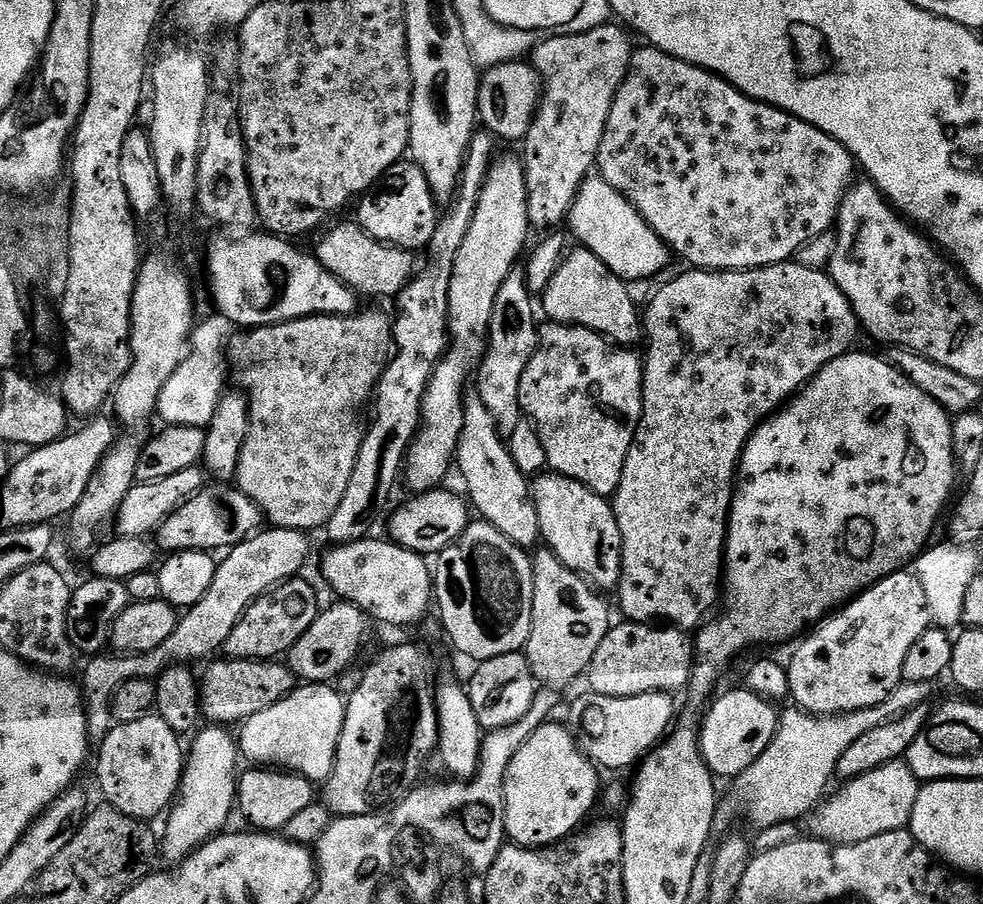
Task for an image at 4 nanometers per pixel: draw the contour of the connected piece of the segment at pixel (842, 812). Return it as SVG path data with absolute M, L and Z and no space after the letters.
M898 759L839 786L841 788L836 793L833 791L810 816L811 835L834 845L857 844L878 838L878 834L907 829L911 825L914 802L918 802L922 784L909 773L907 763Z

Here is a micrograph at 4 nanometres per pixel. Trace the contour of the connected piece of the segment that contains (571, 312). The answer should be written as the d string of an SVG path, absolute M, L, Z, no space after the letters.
M579 246L573 247L560 261L560 265L556 267L554 278L549 282L548 288L542 293L544 300L544 308L542 304L542 312L548 315L549 321L557 324L570 324L578 328L589 328L591 332L596 332L598 335L607 338L609 341L615 342L620 346L635 345L635 340L642 336L642 320L636 317L638 305L630 300L630 295L627 293L627 283L615 276L604 263L597 258L587 248Z

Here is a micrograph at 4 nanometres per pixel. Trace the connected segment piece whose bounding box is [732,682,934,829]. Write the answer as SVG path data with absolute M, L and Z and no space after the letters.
M902 682L886 702L866 710L841 712L838 716L811 716L795 706L789 707L789 712L779 717L770 746L762 750L760 757L741 776L735 777L732 796L737 806L757 829L800 822L825 799L828 783L834 780L836 763L842 758L842 753L857 738L862 738L862 734L874 730L874 726L895 720L914 706L928 704L932 690L933 685L926 682Z

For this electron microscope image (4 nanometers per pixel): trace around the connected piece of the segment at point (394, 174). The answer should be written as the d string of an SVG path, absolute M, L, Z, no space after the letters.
M401 162L390 166L390 170L384 172L382 179L376 181L374 187L359 197L359 204L360 209L354 216L355 223L375 240L392 244L395 248L427 249L436 229L438 205L432 196L430 184L426 182L426 174L422 174L417 164Z

